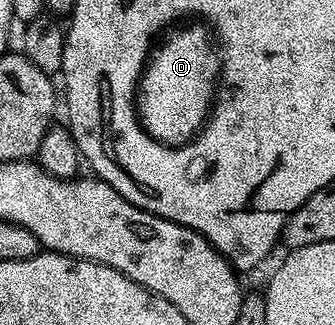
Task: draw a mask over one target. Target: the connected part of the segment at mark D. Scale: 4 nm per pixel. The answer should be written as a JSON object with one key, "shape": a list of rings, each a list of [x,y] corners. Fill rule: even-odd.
{"shape":[[[176,27],[170,33],[172,36],[159,49],[154,49],[155,57],[153,52],[142,73],[137,88],[137,116],[146,135],[160,144],[186,144],[203,127],[210,113],[216,91],[217,64],[213,59],[212,37],[206,27],[199,27]]]}

